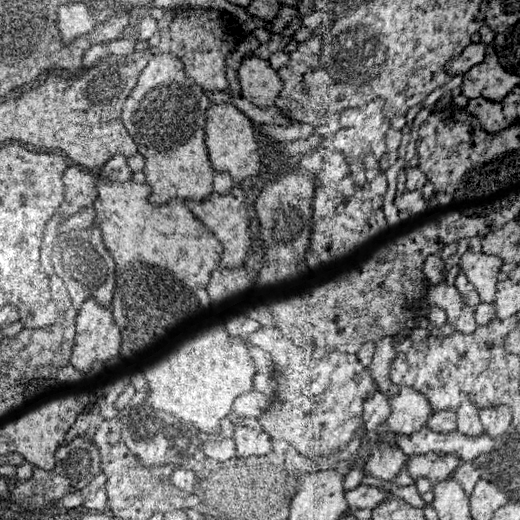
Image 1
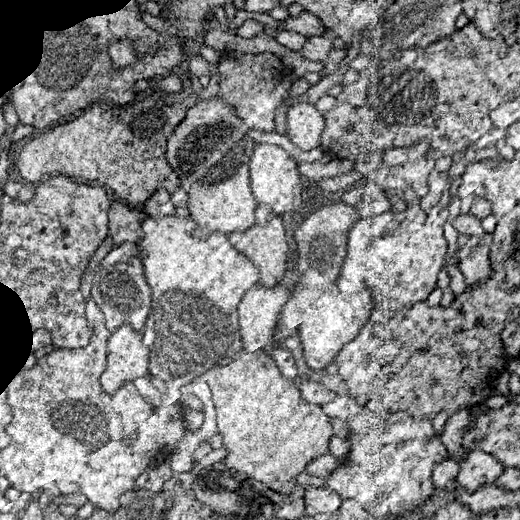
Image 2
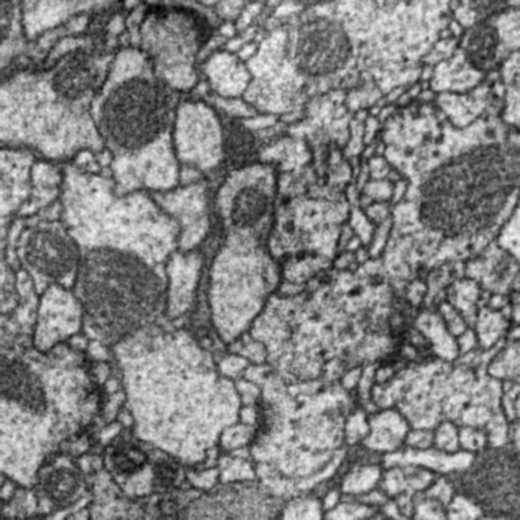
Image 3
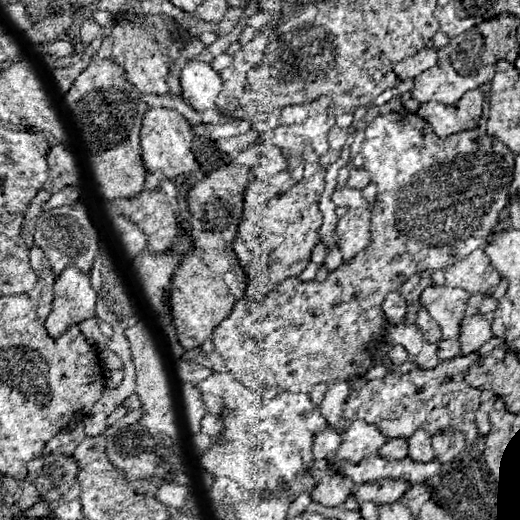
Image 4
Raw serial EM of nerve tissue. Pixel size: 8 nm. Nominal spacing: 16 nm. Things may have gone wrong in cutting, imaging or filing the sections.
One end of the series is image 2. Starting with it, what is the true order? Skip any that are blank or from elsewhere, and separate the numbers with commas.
2, 4, 1, 3

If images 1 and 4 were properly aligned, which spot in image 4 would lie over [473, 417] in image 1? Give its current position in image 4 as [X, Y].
[424, 444]

